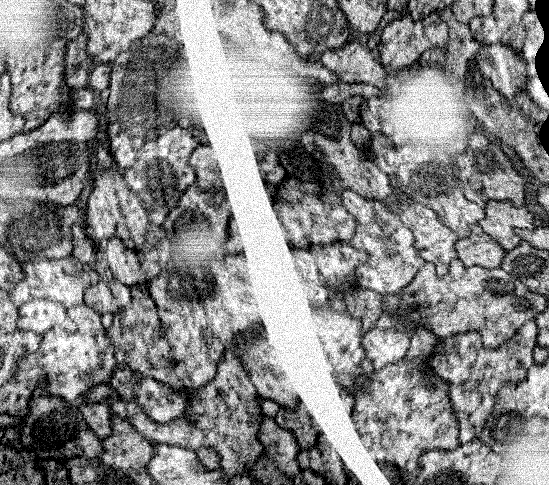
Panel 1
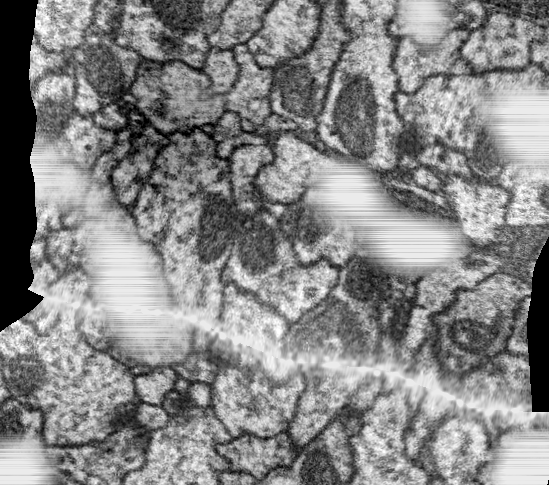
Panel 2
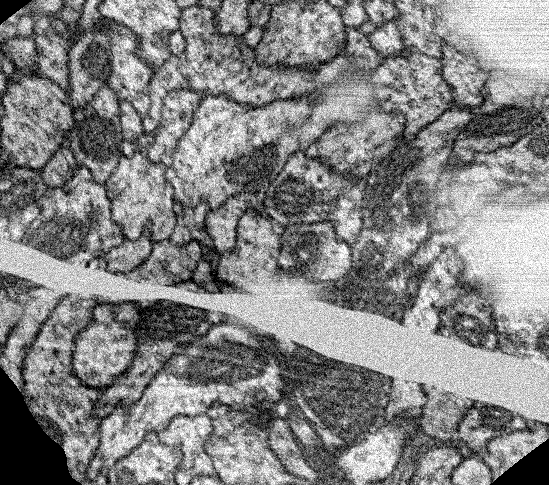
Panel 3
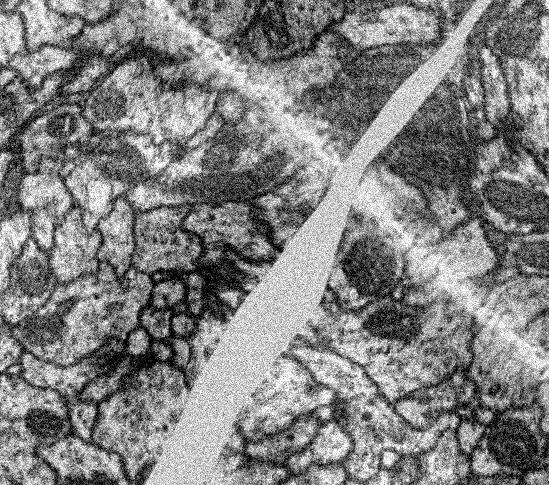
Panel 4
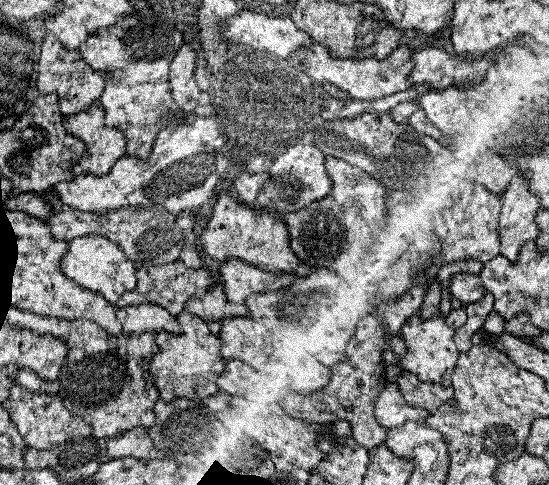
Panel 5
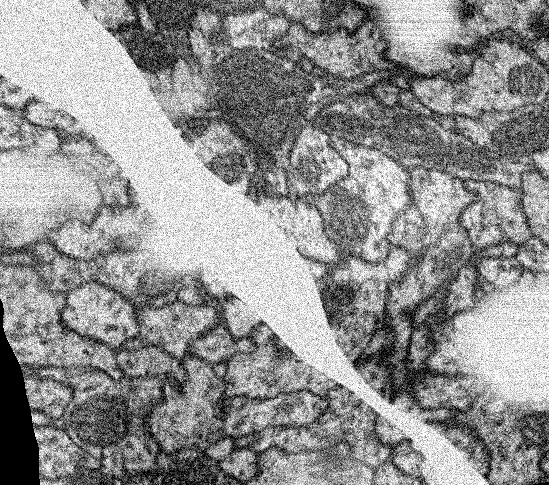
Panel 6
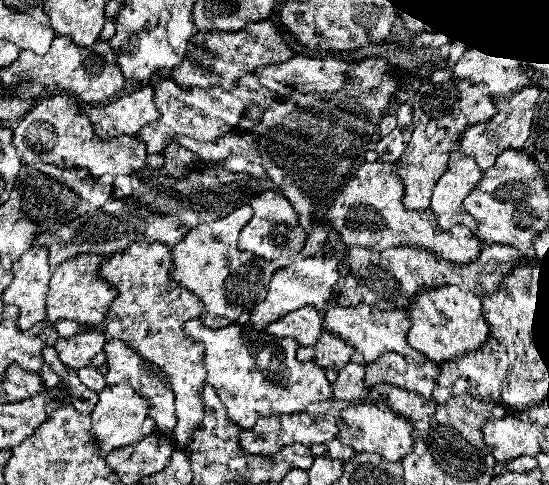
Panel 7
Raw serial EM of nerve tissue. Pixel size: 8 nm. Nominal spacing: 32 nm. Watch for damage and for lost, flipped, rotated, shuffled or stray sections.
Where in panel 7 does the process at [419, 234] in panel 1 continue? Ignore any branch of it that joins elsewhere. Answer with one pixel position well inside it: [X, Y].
[30, 277]

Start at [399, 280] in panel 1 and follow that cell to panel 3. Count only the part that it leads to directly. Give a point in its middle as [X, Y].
[412, 85]

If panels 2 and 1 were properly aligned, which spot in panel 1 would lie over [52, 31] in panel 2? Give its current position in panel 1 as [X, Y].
[27, 480]

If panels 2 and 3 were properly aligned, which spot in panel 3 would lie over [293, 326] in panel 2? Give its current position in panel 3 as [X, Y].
[366, 187]

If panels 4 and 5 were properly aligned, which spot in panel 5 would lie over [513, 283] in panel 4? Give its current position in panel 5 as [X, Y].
[184, 272]

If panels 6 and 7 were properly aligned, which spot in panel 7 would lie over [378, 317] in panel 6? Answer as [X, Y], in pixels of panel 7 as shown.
[209, 373]

